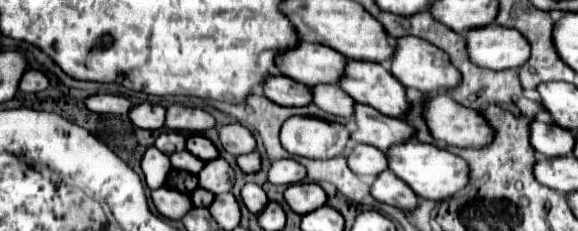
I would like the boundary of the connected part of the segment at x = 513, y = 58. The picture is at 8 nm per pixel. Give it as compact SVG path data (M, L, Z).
M490 23L486 27L472 27L464 39L466 39L468 59L480 69L494 69L494 71L516 69L528 59L528 41L524 41L524 37L516 29Z

